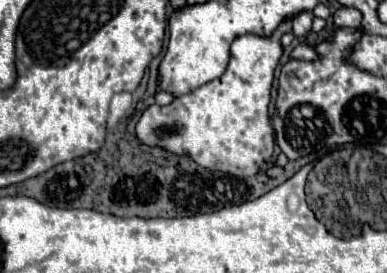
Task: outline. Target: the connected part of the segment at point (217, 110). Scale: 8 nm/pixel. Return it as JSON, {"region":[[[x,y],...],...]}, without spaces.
{"region":[[[284,21],[272,37],[258,37],[258,35],[242,35],[232,43],[232,55],[228,69],[222,77],[182,95],[176,97],[170,105],[150,105],[140,121],[136,123],[136,137],[142,145],[160,147],[174,155],[188,155],[190,159],[198,161],[198,165],[222,173],[230,173],[236,177],[250,177],[256,175],[260,165],[272,157],[274,151],[274,129],[268,121],[268,103],[270,103],[270,87],[274,81],[274,69],[282,55],[280,35],[292,31],[292,23]]]}

